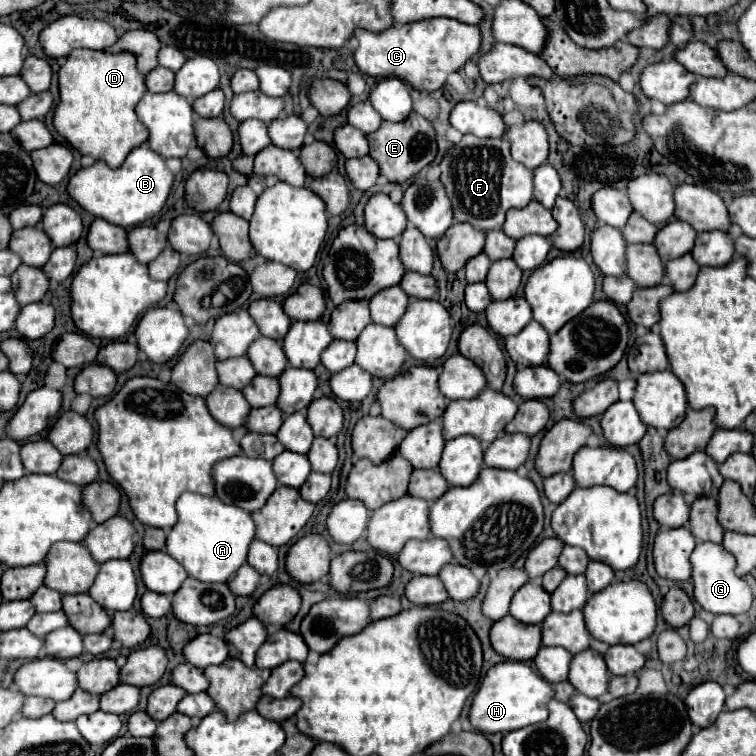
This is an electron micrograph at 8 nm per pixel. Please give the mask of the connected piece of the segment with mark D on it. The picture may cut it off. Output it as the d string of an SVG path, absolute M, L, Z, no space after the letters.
M74 49L60 67L60 103L54 113L54 125L66 141L82 155L106 161L118 167L126 155L148 141L148 129L136 117L136 105L148 91L146 77L136 67L130 53L108 53L92 49Z

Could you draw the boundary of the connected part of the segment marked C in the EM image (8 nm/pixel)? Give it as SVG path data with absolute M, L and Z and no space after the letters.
M432 17L424 21L412 21L406 25L392 25L380 33L366 31L366 29L356 29L354 37L358 39L358 47L354 49L354 61L358 69L364 75L370 77L400 77L408 81L412 87L420 91L436 91L446 83L448 73L458 71L464 67L464 63L478 53L480 49L480 31L476 25L460 23L456 19L446 19L446 17Z

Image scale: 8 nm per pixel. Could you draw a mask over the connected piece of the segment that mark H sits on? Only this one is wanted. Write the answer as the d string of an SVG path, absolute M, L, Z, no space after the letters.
M502 661L486 673L478 693L474 695L470 723L484 734L506 734L544 721L548 717L548 703L552 699L554 689L544 677L540 677L538 671L522 661Z

